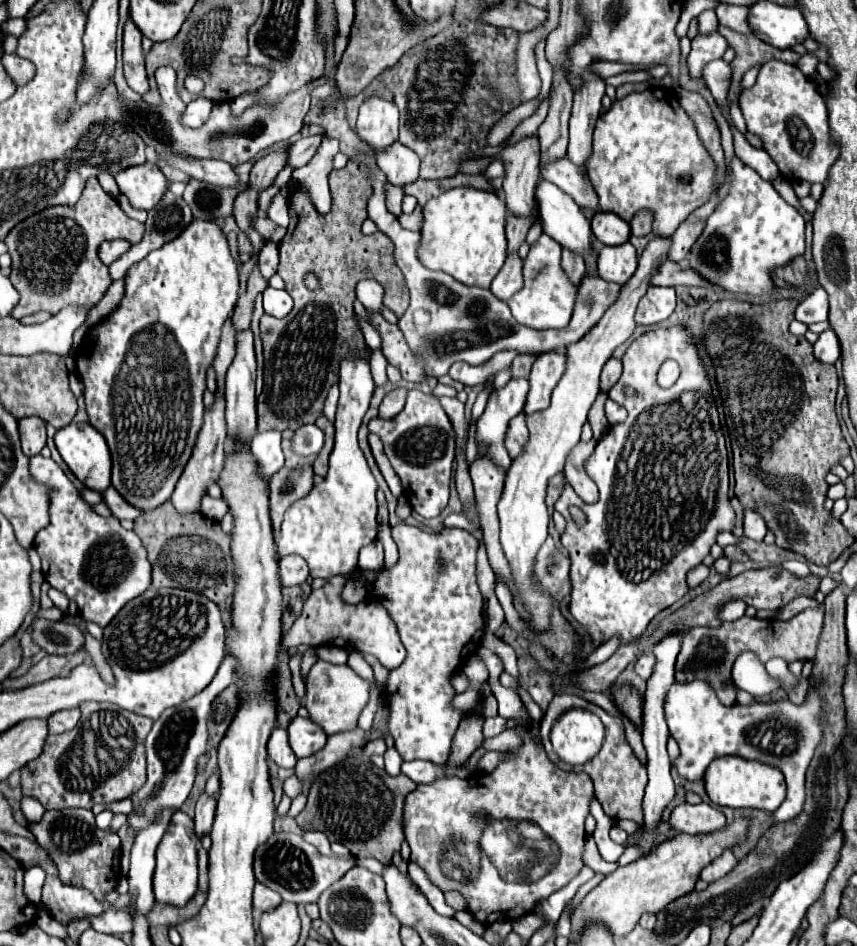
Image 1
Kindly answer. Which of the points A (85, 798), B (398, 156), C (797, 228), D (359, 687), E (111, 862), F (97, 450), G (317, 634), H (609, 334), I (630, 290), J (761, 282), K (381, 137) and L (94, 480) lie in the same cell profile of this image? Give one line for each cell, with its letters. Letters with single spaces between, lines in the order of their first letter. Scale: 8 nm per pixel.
A
B
C J
D
E
F L
G
H I
K

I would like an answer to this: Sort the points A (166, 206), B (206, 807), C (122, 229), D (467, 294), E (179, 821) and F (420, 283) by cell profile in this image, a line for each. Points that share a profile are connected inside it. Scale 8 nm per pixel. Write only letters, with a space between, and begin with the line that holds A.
A
B
C
D F
E

